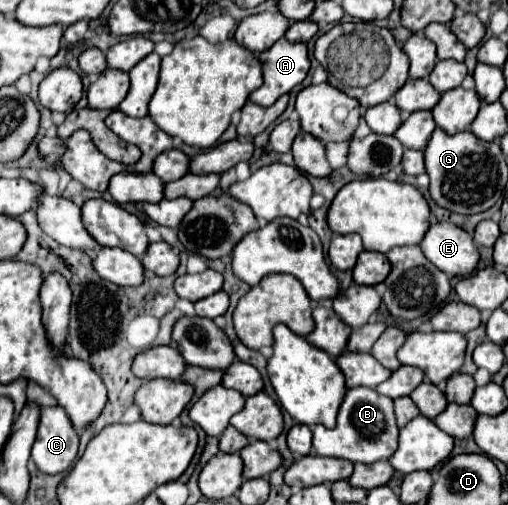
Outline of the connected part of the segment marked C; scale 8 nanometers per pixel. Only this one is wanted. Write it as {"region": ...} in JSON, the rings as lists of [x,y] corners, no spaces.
{"region":[[[42,408],[32,460],[44,474],[58,474],[72,466],[78,456],[78,434],[64,408]]]}

